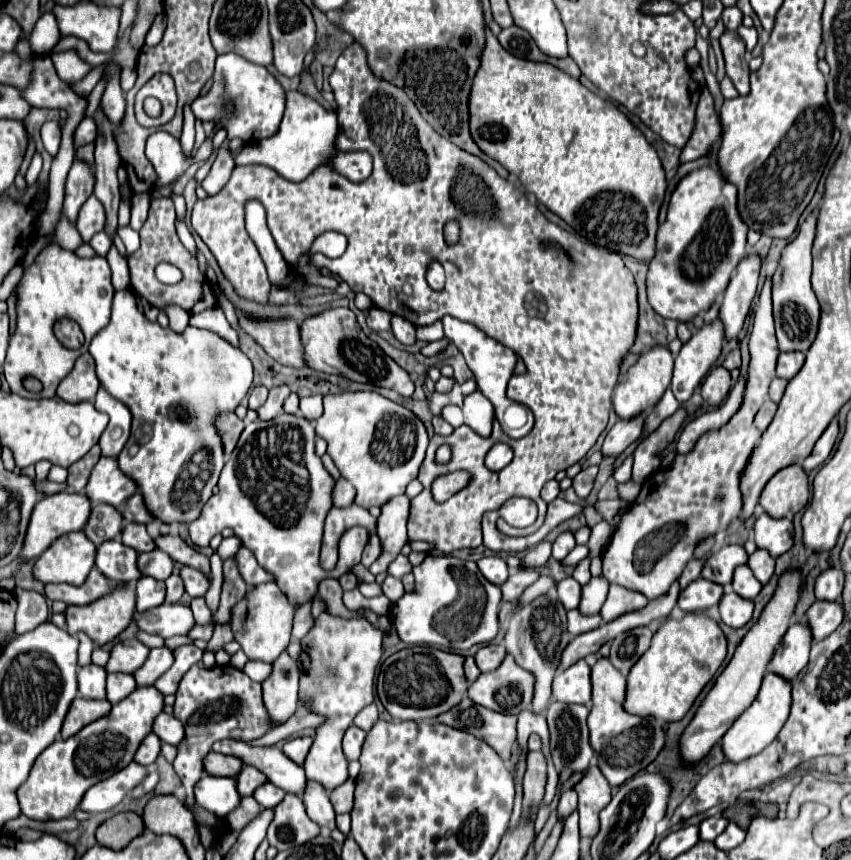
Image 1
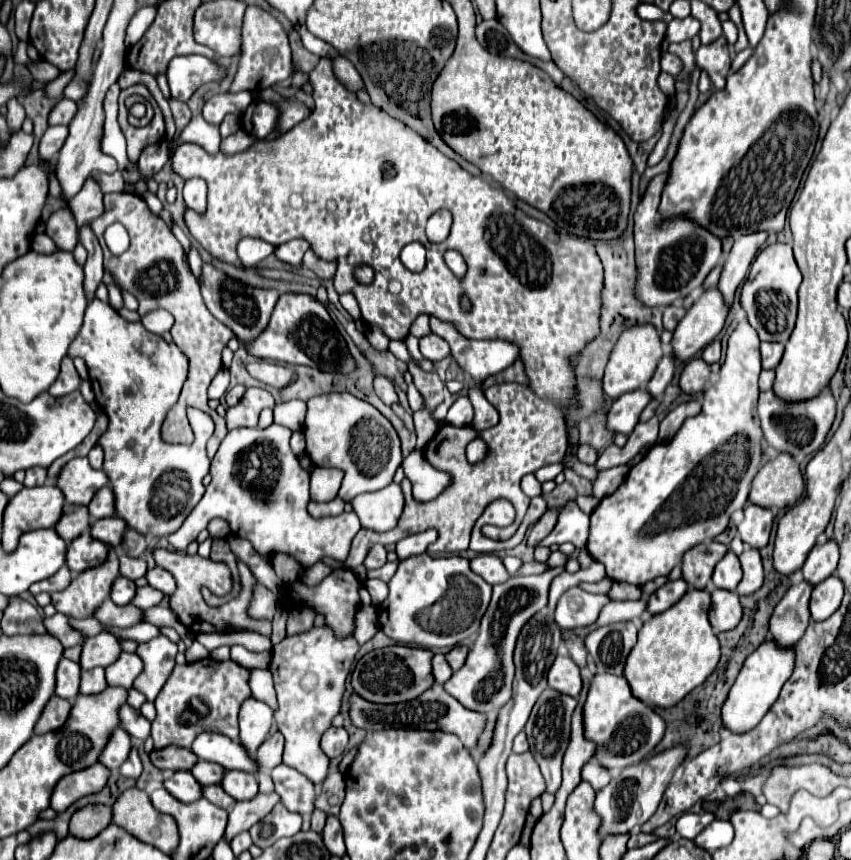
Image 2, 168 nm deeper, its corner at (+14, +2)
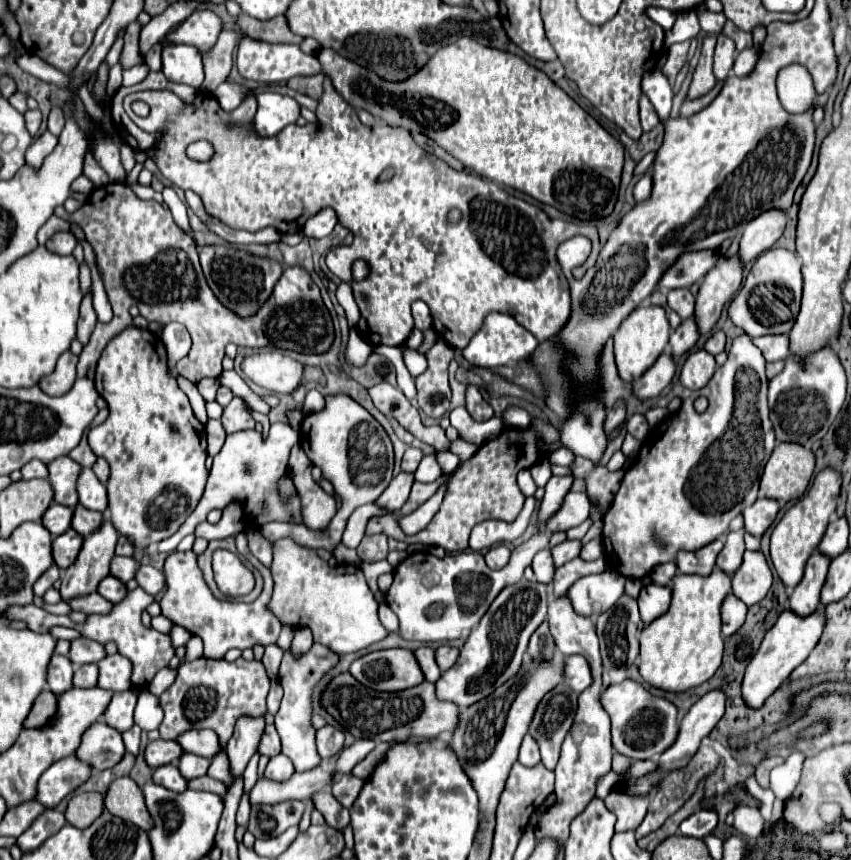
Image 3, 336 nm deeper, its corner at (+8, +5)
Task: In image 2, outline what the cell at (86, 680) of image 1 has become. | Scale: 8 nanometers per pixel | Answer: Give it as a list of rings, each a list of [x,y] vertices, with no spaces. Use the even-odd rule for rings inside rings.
[[[61,658],[59,666],[57,666],[57,690],[55,690],[55,694],[73,702],[73,698],[77,698],[79,684],[81,684],[81,666],[79,666],[79,662]]]

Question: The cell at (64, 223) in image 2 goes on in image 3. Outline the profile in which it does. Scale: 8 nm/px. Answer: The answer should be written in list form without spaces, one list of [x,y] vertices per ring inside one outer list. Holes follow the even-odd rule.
[[[57,233],[53,235],[49,241],[47,241],[47,249],[51,253],[57,253],[57,255],[71,255],[73,249],[75,249],[75,237],[71,233]]]

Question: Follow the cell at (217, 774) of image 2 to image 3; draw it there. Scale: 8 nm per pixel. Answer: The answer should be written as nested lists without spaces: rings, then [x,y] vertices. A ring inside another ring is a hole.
[[[183,753],[177,767],[185,779],[195,779],[195,777],[201,777],[207,773],[207,765],[209,765],[209,759],[203,759],[203,757],[191,755],[191,753]]]

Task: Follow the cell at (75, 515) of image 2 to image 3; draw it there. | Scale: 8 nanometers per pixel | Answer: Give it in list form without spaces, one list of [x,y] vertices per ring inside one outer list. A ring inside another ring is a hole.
[[[51,505],[43,517],[41,517],[41,523],[43,527],[47,527],[47,531],[51,531],[53,537],[65,533],[71,525],[71,515],[73,515],[73,509],[69,507],[63,507],[63,505]]]

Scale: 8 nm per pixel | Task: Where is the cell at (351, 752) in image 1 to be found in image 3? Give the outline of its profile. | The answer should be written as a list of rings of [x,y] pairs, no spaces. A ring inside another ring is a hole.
[[[325,725],[325,727],[317,729],[315,743],[317,743],[317,751],[319,751],[321,759],[329,759],[343,749],[343,733],[331,725]]]

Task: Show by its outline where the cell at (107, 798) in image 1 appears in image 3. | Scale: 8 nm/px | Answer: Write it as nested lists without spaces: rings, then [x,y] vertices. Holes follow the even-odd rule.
[[[73,755],[53,763],[39,779],[35,799],[45,807],[55,807],[63,797],[75,791],[91,775],[91,767],[75,759]]]

